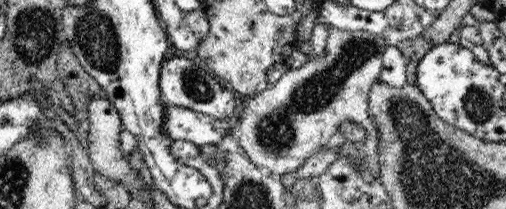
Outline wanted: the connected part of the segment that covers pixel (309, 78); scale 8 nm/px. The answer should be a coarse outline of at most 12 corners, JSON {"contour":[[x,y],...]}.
{"contour":[[329,23],[325,50],[254,94],[241,150],[280,177],[364,123],[382,37]]}

